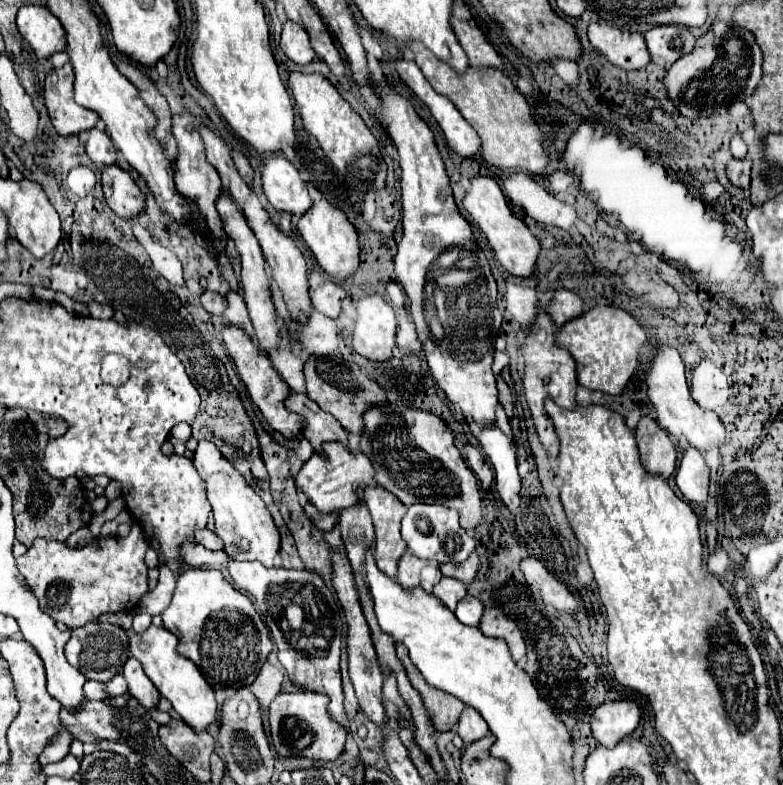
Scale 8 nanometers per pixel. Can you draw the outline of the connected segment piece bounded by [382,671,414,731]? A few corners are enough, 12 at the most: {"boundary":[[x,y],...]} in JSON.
{"boundary":[[396,675],[384,679],[382,693],[384,701],[392,701],[402,715],[410,723],[414,731],[412,715],[406,701],[400,697],[396,689]]}

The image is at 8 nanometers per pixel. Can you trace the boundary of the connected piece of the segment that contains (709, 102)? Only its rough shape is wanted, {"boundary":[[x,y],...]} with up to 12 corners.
{"boundary":[[716,23],[664,77],[682,115],[710,117],[762,77],[750,31]]}

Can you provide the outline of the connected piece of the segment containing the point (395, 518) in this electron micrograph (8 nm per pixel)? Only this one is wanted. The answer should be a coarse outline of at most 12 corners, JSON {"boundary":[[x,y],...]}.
{"boundary":[[382,487],[364,489],[378,569],[394,577],[406,551],[406,507]]}

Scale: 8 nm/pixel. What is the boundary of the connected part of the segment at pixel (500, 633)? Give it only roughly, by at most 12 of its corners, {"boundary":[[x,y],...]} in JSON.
{"boundary":[[498,609],[484,611],[480,631],[504,639],[514,661],[526,655],[520,629]]}

